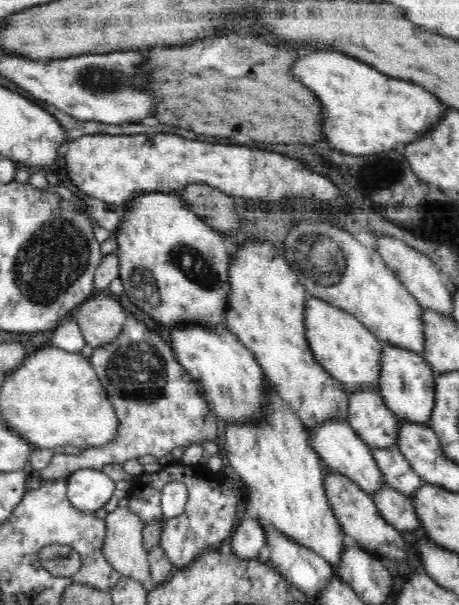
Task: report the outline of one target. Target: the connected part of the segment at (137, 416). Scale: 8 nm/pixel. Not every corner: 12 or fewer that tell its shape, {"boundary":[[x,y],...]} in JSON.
{"boundary":[[127,314],[89,361],[116,436],[40,470],[67,480],[215,440],[218,417],[164,338]]}

